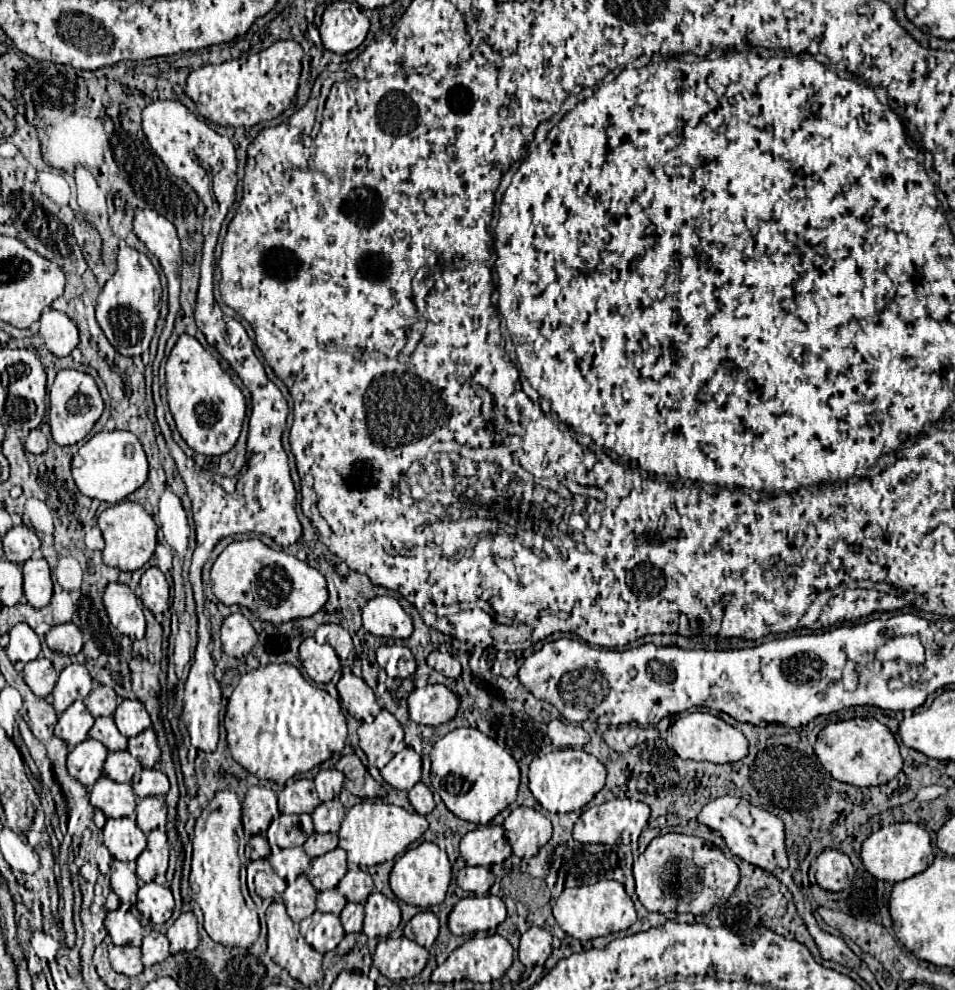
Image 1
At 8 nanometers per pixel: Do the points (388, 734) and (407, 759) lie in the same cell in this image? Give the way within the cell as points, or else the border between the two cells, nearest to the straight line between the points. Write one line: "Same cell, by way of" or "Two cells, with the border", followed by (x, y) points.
Two cells, with the border (380, 770), (407, 745)

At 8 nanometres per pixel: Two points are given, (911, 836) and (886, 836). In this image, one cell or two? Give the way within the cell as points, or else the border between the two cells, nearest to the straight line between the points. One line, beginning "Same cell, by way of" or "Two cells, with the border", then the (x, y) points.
Same cell, by way of (898, 842)

